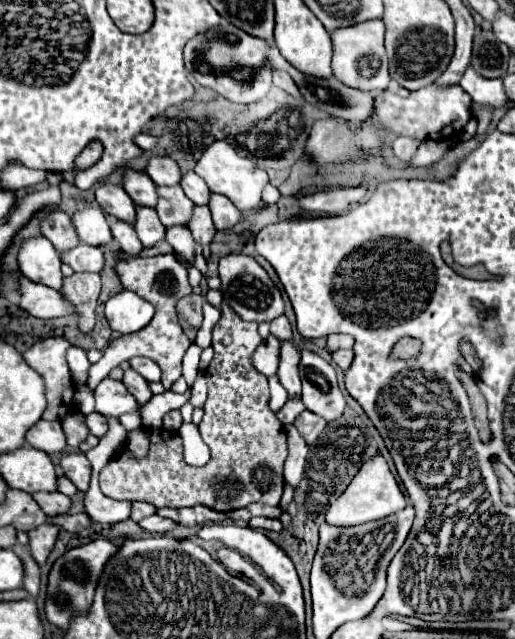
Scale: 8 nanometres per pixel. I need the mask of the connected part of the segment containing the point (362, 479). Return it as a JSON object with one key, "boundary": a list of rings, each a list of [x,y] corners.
{"boundary":[[[375,455],[361,465],[359,473],[353,477],[353,481],[343,491],[343,495],[335,503],[331,503],[329,511],[325,513],[325,521],[335,527],[351,527],[351,525],[361,525],[361,523],[389,517],[393,513],[401,511],[405,505],[407,505],[407,501],[395,481],[395,477],[391,475],[387,461],[383,459],[383,455]]]}

